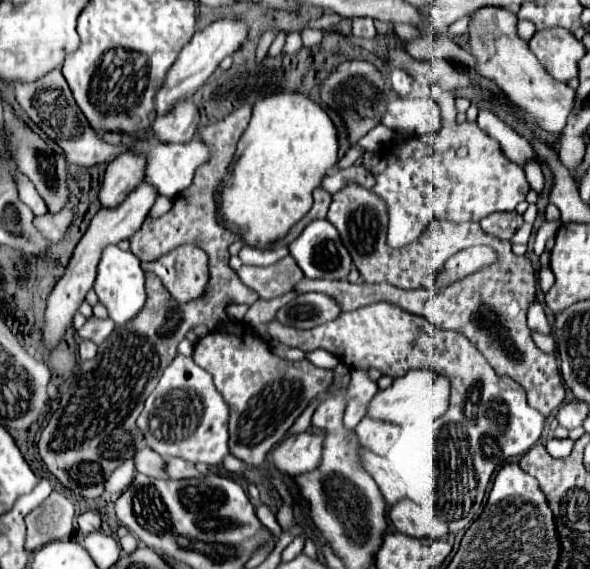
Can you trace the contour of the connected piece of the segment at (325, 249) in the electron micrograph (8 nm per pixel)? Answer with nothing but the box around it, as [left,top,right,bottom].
[288,220,352,280]

